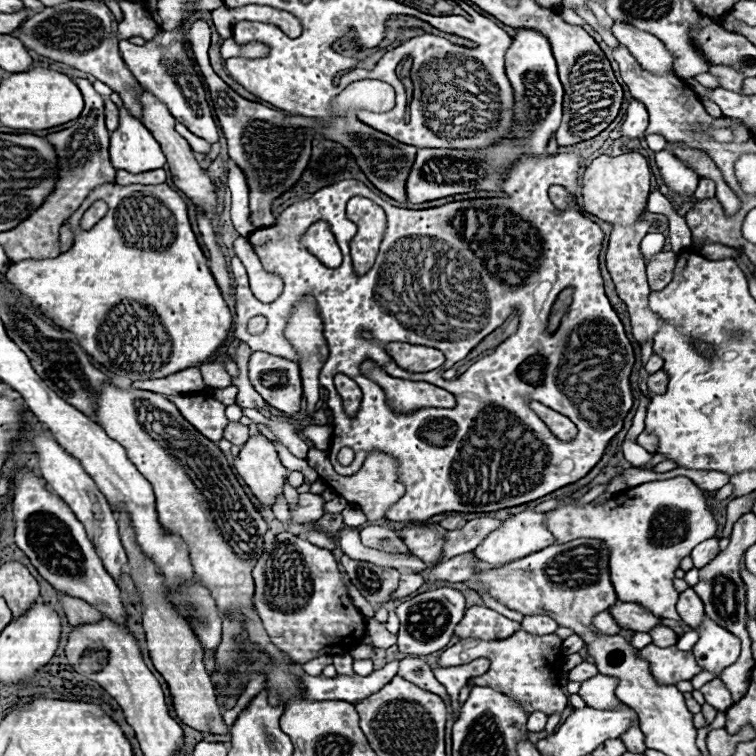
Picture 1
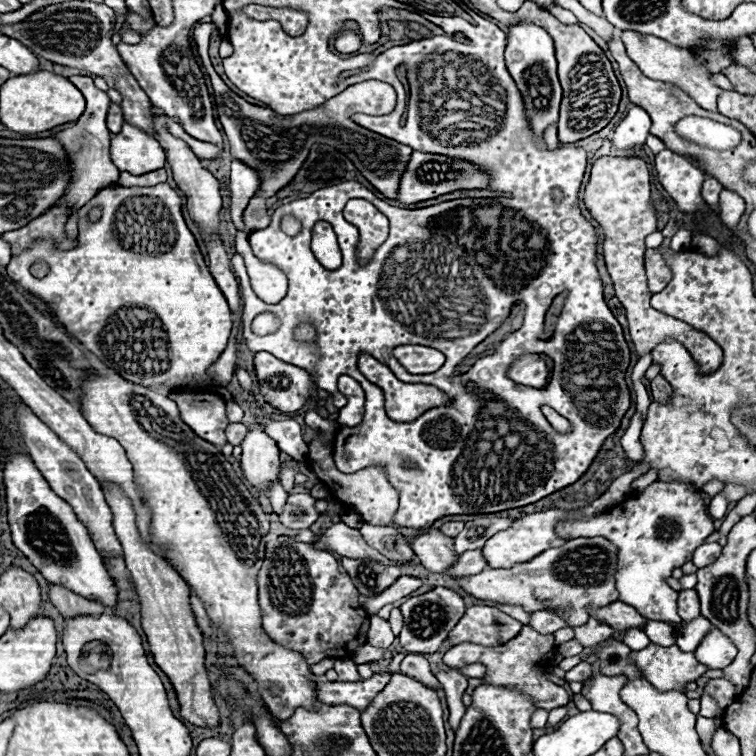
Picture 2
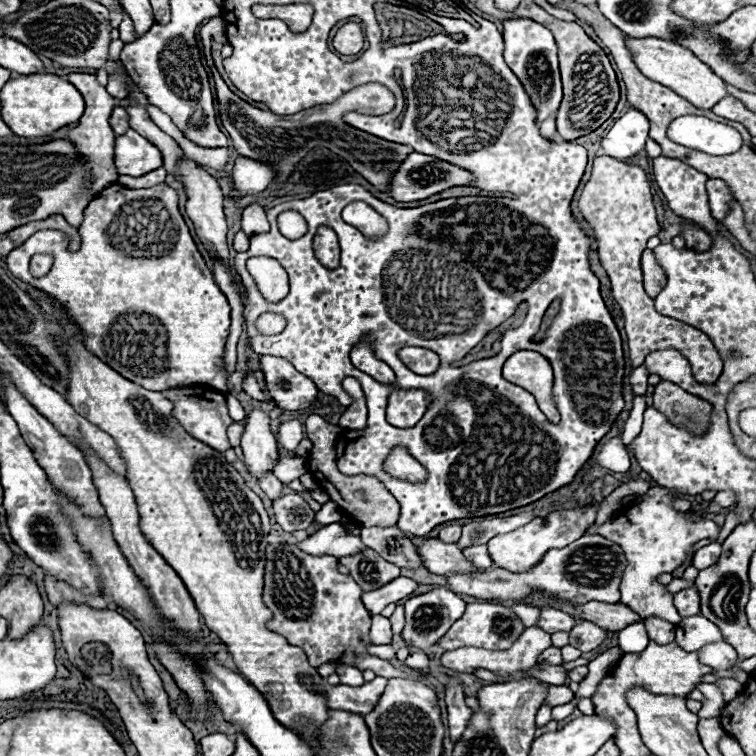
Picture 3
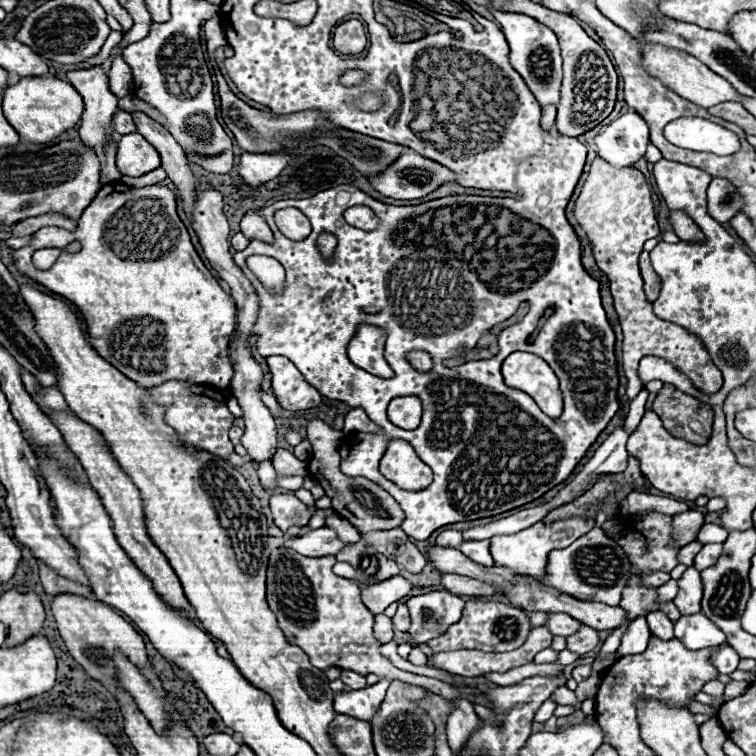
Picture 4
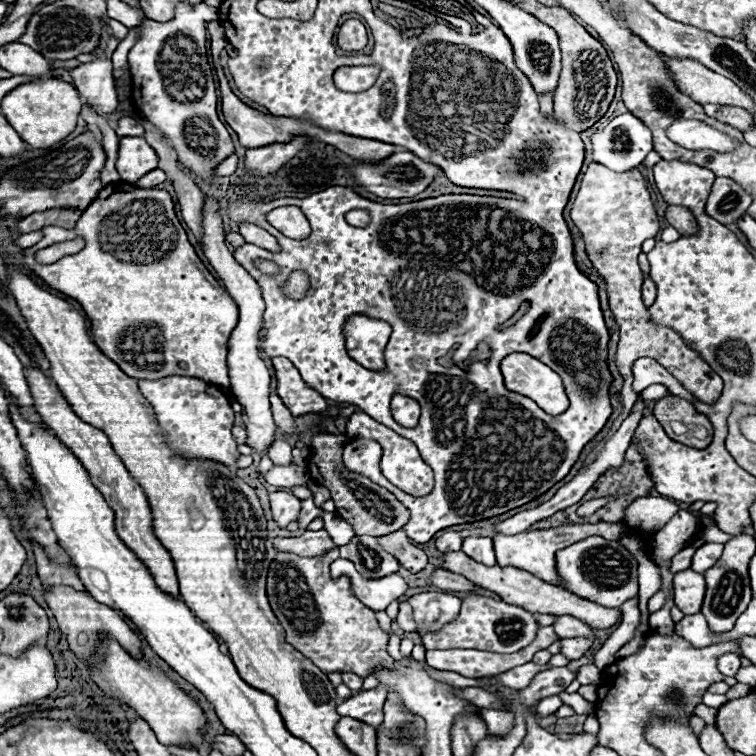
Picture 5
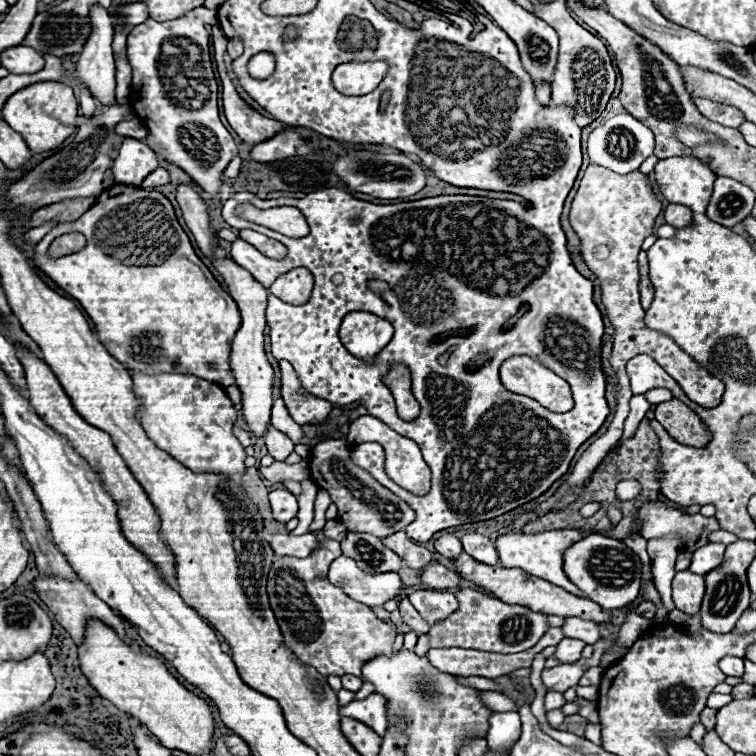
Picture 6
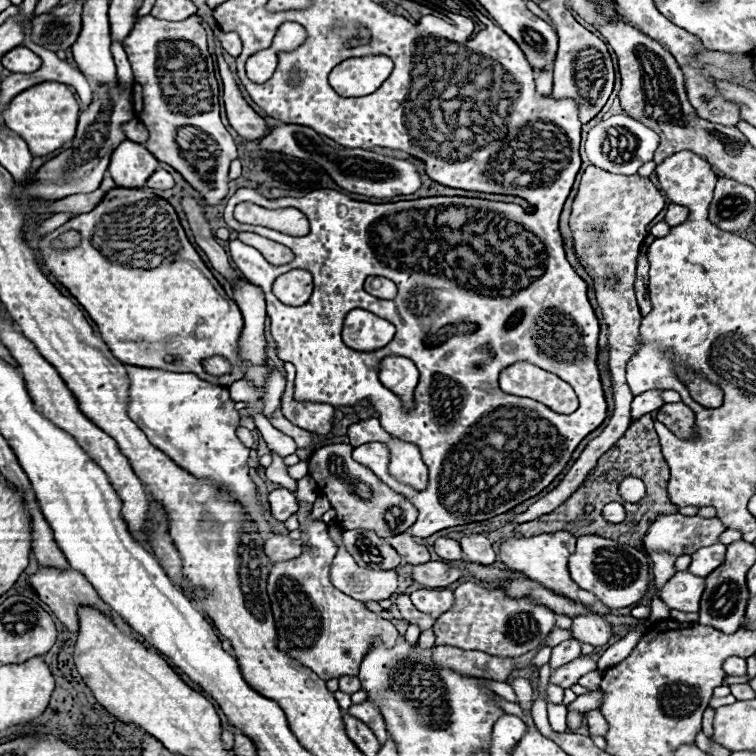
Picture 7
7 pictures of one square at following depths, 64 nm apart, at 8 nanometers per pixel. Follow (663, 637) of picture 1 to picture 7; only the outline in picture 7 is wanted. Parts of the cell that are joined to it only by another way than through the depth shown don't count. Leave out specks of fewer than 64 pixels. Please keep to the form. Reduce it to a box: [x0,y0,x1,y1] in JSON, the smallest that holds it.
[650,554,676,588]

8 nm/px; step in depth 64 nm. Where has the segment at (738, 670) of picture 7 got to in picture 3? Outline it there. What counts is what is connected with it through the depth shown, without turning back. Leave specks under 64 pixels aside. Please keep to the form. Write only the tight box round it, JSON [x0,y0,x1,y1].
[700,640,738,670]

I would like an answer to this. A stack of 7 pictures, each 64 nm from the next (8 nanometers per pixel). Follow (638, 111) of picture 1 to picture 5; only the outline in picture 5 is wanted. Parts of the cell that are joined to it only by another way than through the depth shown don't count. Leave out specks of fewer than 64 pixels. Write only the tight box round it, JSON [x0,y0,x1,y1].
[590,112,652,172]

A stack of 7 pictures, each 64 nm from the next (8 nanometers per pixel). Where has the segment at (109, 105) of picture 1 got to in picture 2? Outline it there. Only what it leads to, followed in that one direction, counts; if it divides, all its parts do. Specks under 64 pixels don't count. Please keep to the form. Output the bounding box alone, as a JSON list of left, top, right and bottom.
[108,104,124,134]

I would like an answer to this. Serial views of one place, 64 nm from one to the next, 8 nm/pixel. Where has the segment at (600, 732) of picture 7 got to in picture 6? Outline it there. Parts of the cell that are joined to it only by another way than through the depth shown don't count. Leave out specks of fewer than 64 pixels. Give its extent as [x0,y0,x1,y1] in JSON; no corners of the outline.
[578,702,600,724]

